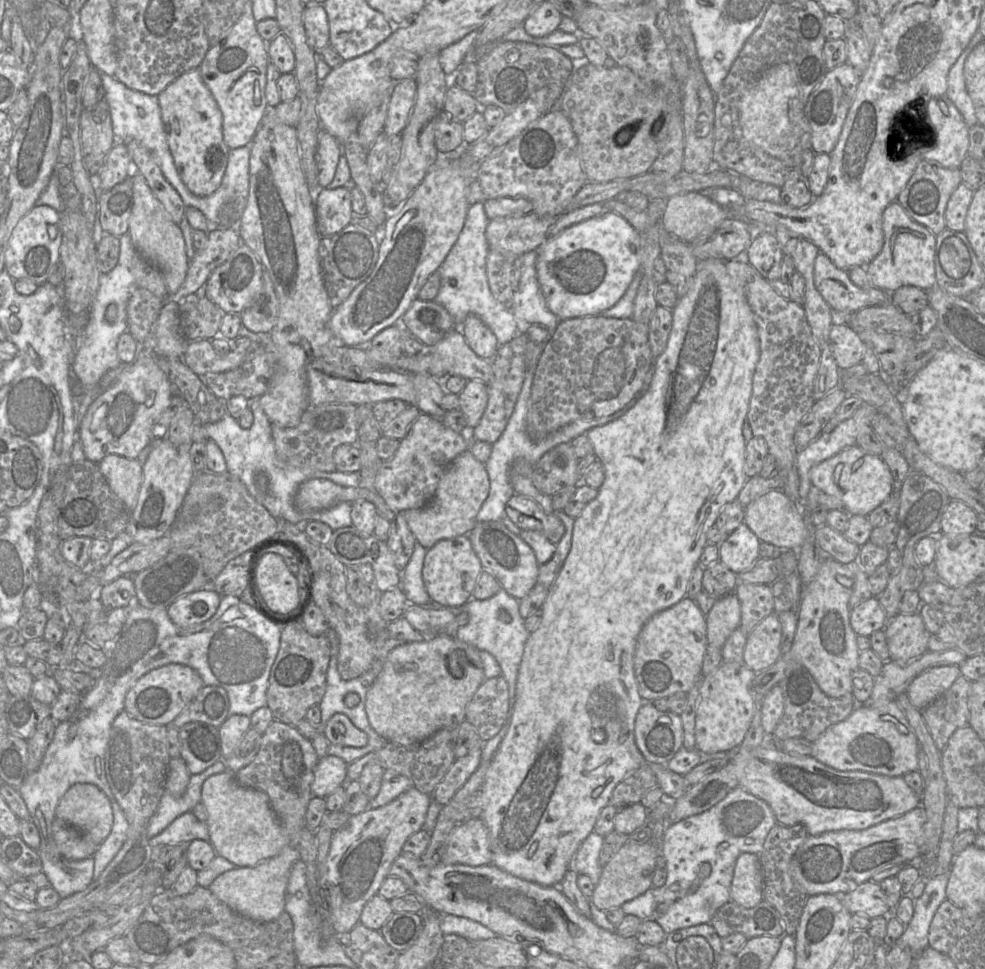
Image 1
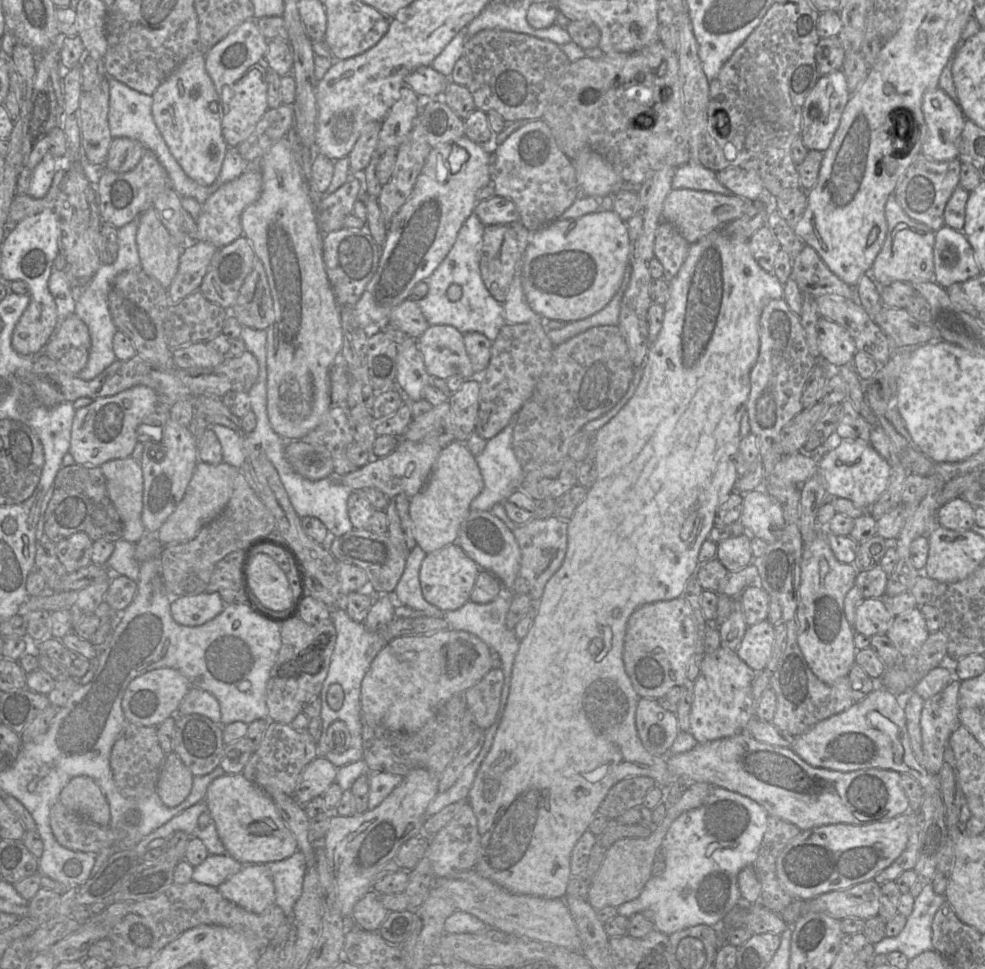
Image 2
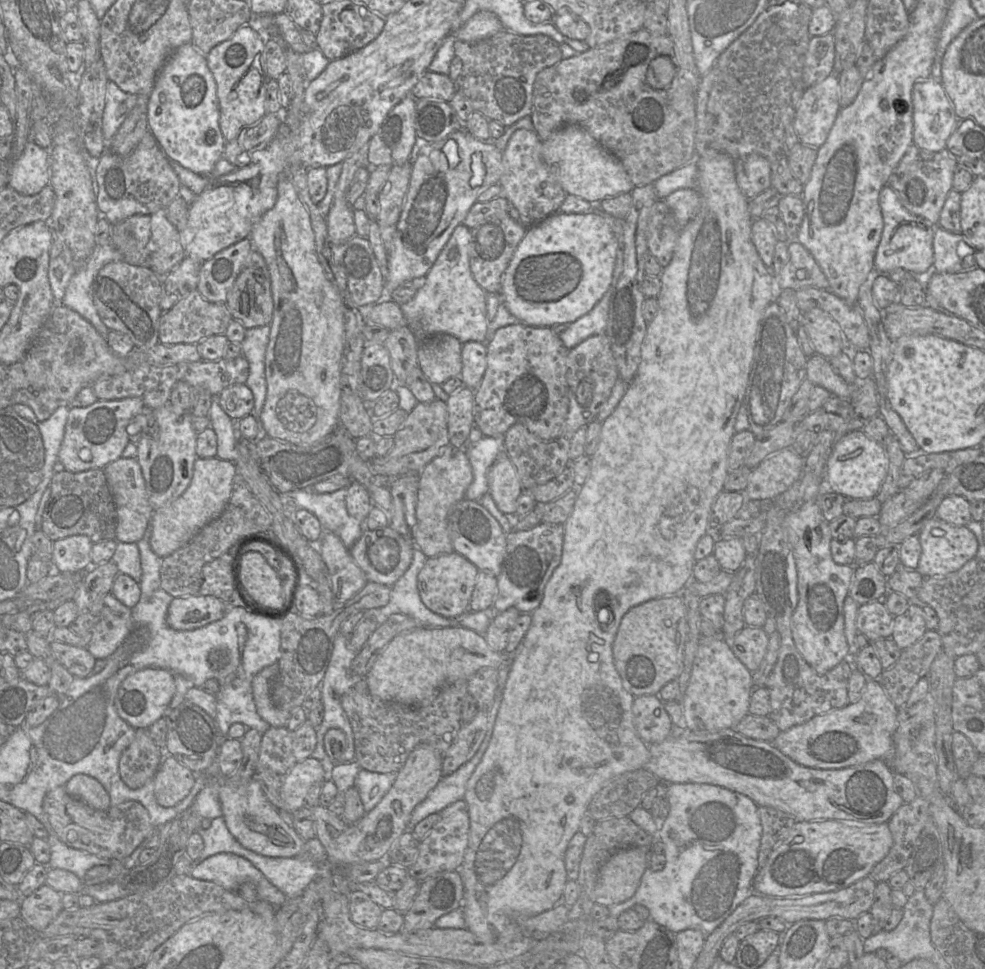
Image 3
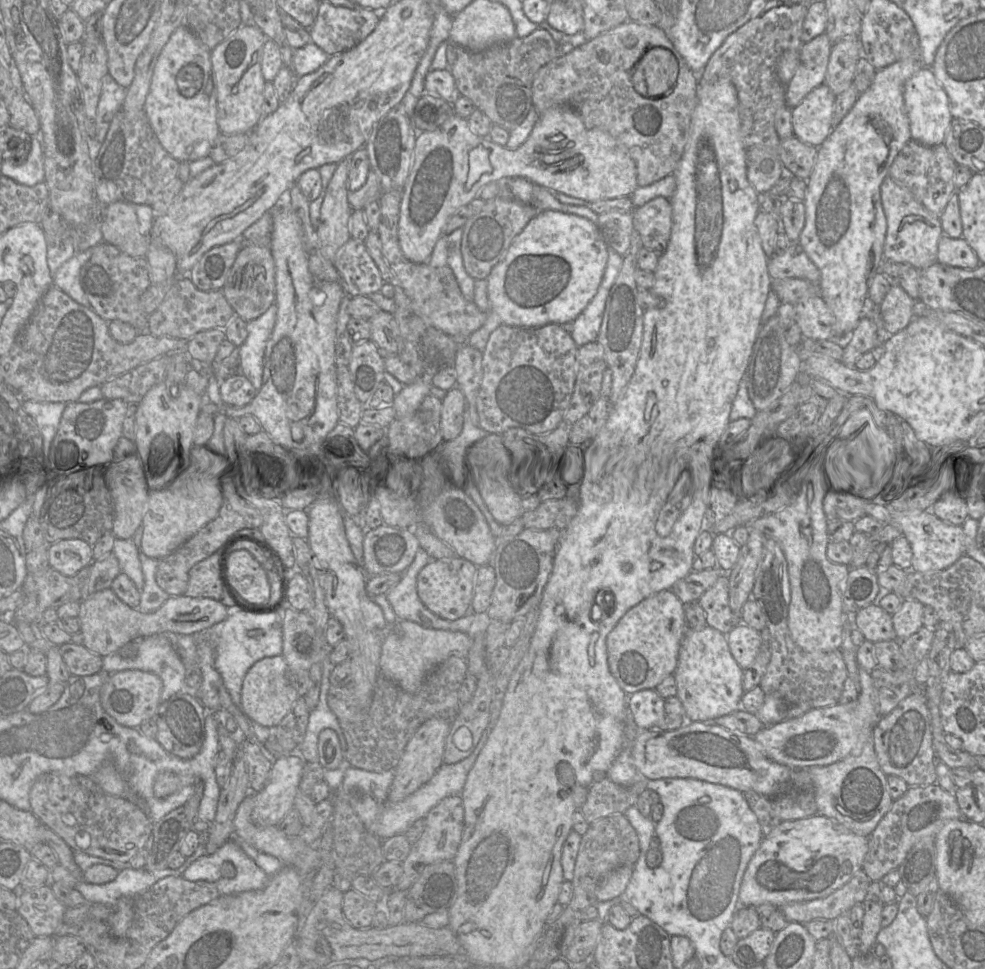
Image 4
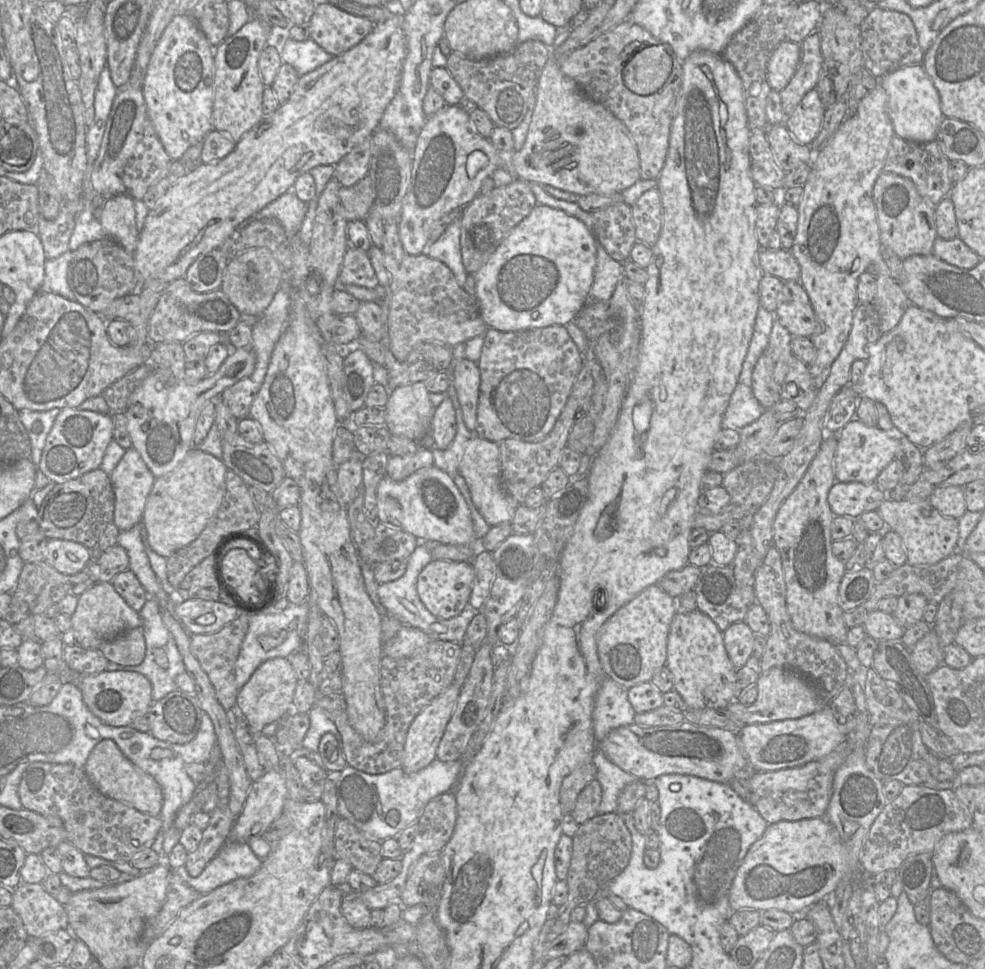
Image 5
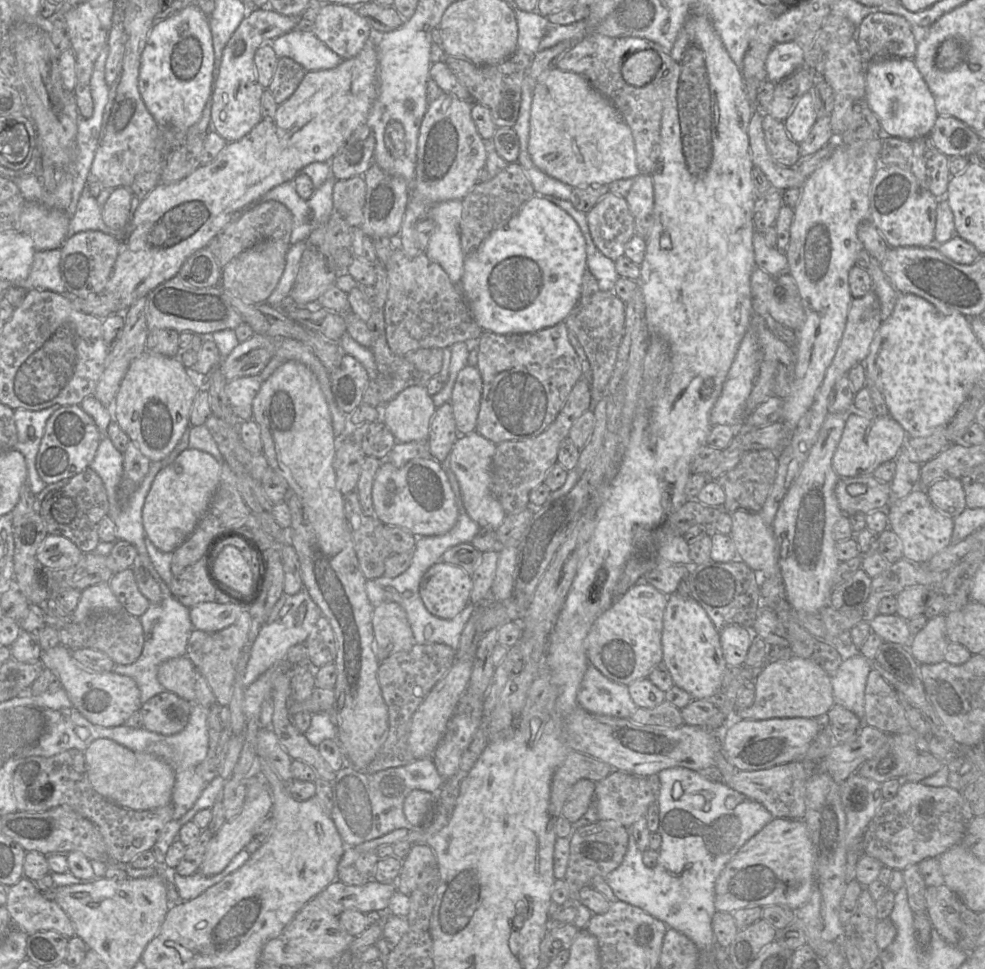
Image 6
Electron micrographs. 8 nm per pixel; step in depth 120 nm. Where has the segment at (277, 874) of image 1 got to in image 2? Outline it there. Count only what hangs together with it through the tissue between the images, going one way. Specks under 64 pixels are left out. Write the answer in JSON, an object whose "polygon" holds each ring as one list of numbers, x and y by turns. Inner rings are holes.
{"polygon":[[248,864,217,887,222,896,243,909,261,913,275,904,275,888,265,864]]}

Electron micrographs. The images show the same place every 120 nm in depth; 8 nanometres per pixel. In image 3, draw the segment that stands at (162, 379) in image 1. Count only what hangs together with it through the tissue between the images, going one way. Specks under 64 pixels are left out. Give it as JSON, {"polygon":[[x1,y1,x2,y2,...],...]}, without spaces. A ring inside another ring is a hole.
{"polygon":[[129,397,129,398,115,399,115,400,99,400,98,399,96,402,86,407,71,407,69,410,67,422,65,425,64,438,63,438,63,441,61,443,61,446,58,452,58,461,63,464,65,471,77,473,77,472,87,471,89,469,104,469,106,465,122,457,122,452,124,448,126,447,126,445,128,444,128,442,130,441,128,434,126,432,126,426,129,420,132,418,132,416,136,414,140,409,142,409,143,406,144,406,144,403,141,398]]}

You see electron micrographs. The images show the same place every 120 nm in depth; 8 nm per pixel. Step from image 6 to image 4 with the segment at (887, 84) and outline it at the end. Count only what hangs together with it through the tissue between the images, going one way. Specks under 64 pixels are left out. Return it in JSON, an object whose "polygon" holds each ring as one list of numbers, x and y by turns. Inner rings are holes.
{"polygon":[[923,65,906,82,904,86,904,105,910,123,911,139,926,146,944,144,946,132,953,117,950,113,948,96,931,68]]}

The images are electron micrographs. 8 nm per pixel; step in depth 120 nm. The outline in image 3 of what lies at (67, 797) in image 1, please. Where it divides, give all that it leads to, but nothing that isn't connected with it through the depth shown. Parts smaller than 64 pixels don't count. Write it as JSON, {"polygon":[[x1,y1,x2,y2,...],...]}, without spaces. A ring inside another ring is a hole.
{"polygon":[[76,774,65,784,66,792,97,810,110,808,110,796,103,785,92,776]]}

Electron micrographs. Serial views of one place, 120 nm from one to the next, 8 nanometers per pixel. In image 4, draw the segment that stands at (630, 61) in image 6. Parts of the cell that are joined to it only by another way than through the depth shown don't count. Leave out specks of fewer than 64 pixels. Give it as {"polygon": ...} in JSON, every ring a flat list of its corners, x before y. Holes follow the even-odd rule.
{"polygon":[[653,47,641,58,631,76,634,89,644,97,655,98,672,90,678,77,678,62,664,47]]}

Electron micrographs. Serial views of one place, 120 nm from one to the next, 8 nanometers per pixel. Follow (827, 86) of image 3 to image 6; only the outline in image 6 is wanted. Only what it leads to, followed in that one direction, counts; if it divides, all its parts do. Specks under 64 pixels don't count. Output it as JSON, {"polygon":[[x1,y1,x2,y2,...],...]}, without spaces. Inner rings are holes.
{"polygon":[[808,91,799,98,783,122,788,135,800,144,808,136,817,119,813,95]]}

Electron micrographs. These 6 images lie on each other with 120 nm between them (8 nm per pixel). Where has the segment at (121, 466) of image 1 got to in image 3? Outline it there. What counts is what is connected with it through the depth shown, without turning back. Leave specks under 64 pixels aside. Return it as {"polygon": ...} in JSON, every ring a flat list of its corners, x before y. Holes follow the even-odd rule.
{"polygon":[[120,457,106,465,103,471,117,511,115,539,117,542,137,543,143,538,146,529,151,525,151,517,154,512,148,500,140,464,134,457]]}

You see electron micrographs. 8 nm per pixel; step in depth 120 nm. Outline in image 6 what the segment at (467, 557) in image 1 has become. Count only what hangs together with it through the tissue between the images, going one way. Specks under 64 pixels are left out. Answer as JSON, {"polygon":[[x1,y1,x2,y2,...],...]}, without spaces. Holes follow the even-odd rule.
{"polygon":[[439,560,422,576,419,594,432,615,451,619,468,605,472,588,470,574,457,565]]}

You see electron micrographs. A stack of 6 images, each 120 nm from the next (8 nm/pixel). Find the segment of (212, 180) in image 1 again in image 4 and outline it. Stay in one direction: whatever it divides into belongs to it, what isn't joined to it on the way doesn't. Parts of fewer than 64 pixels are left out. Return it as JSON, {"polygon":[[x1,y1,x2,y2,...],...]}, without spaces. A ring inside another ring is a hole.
{"polygon":[[184,24,170,36,153,71,144,111,161,146,178,162,208,157,220,134,210,52]]}

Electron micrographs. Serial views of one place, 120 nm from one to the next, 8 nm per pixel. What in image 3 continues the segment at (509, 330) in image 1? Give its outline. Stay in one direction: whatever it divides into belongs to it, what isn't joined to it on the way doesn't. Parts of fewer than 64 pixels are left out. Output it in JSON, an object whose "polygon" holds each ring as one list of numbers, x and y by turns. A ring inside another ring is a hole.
{"polygon":[[464,224,458,225,447,244,440,252,435,263,423,278,423,286,407,303,400,305,407,322,407,326,418,334,450,334,462,344,469,341,487,343,489,320,487,318,487,292,475,281,470,269,471,230],[453,248,457,248,457,255,449,260,448,255]]}

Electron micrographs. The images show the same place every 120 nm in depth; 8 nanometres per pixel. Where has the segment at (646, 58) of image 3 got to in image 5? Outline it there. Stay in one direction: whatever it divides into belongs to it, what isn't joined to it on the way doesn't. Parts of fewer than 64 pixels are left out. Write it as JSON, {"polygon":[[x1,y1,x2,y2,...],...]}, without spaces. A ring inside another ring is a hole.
{"polygon":[[624,20,609,31,591,40,565,56,558,57,560,70,573,79,582,92,592,101,612,112,629,130,637,146,640,160,640,177,656,179,664,166,670,137,670,128,675,116,676,103,682,84,682,65,672,46,655,38,644,27],[647,46,662,46,671,56,672,71,664,85,655,93,641,96,630,91,623,82,622,71,626,63]]}

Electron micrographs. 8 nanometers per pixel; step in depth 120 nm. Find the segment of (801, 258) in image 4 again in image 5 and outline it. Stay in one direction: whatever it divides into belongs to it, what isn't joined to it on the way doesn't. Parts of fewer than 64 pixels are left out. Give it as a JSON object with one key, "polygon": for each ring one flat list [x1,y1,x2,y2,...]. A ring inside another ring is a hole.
{"polygon":[[761,248,759,261,764,275,772,275,782,281,800,279,800,266,790,250]]}

